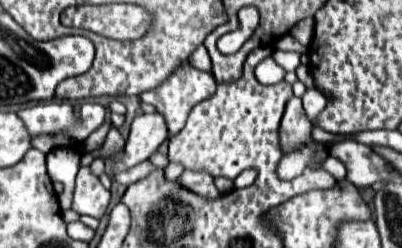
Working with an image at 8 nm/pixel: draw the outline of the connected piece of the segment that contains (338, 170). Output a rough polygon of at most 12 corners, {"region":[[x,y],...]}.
{"region":[[334,156],[322,162],[336,180],[346,178],[346,168]]}

